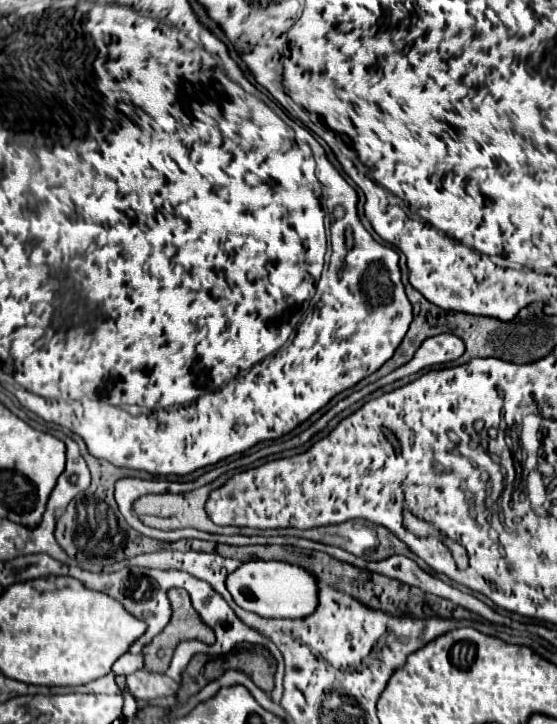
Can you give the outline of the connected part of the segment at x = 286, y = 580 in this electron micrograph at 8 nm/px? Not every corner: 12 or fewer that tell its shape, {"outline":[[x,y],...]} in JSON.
{"outline":[[277,560],[243,562],[227,576],[241,608],[307,618],[317,576]]}

